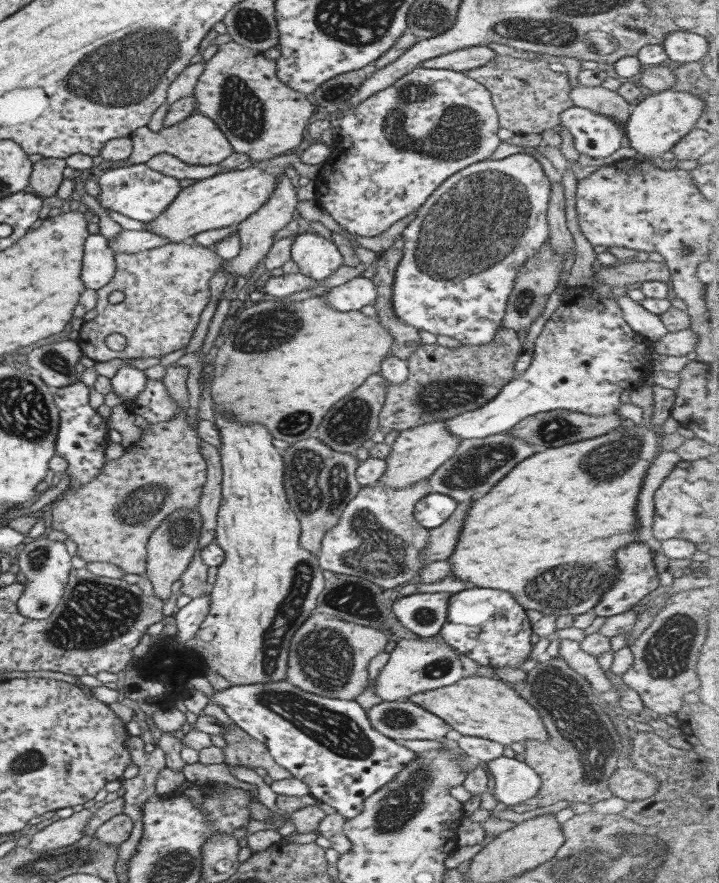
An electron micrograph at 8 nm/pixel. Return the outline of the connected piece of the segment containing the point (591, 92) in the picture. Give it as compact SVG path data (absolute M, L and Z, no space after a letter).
M579 85L571 88L569 95L574 106L590 109L592 112L616 119L623 130L624 145L629 146L627 136L625 136L625 122L630 116L632 105L623 96L602 85Z

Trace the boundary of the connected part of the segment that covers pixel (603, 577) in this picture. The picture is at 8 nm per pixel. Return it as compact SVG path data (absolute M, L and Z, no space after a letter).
M624 420L623 425L608 434L581 440L580 442L573 442L558 448L547 448L544 449L544 452L540 449L540 452L536 452L526 460L519 462L517 466L514 466L507 473L505 478L499 480L484 496L477 496L476 500L471 504L457 536L457 543L453 553L447 558L447 561L451 564L450 574L459 578L462 582L471 584L472 587L511 592L516 602L519 602L525 609L539 610L544 615L556 615L557 618L559 616L568 616L568 614L570 616L578 616L592 610L604 594L604 591L609 589L613 576L619 571L613 558L615 550L621 546L646 538L644 535L640 536L639 532L634 532L634 528L637 526L634 510L636 510L642 483L644 483L644 478L646 478L645 474L651 462L658 456L656 452L658 451L659 438L654 431L648 429L648 425L649 423L635 425L632 421Z

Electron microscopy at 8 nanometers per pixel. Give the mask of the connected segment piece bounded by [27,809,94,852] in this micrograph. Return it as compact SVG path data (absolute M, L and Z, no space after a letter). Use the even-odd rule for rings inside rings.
M84 809L81 812L74 812L70 818L60 819L46 826L29 838L27 849L32 852L42 852L73 845L84 836L83 832L88 826L88 820L92 820L92 816L94 812Z

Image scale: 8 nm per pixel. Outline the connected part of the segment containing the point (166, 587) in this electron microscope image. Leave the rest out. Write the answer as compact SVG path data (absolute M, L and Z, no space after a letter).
M178 509L164 519L148 539L147 548L147 570L144 576L150 579L155 595L164 602L170 599L172 592L170 586L179 580L180 575L188 568L190 561L199 547L199 538L203 527L203 518L198 509Z

